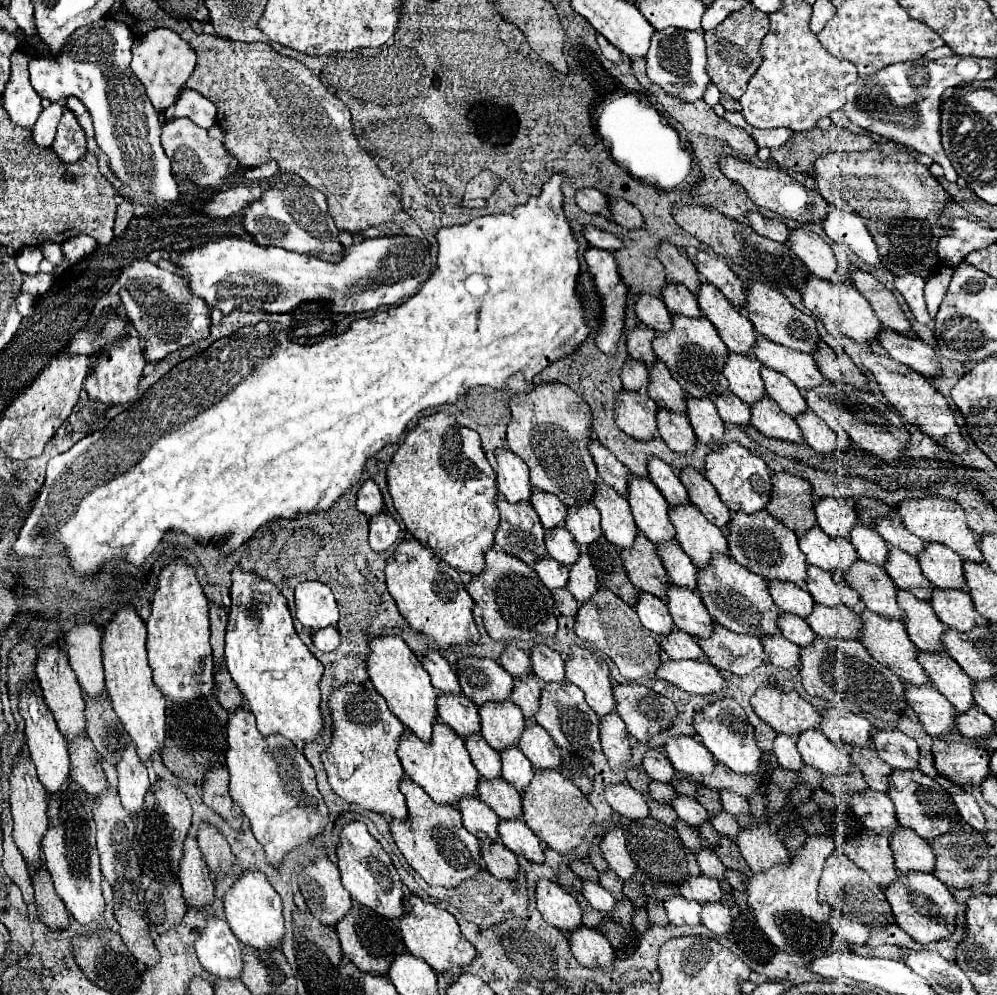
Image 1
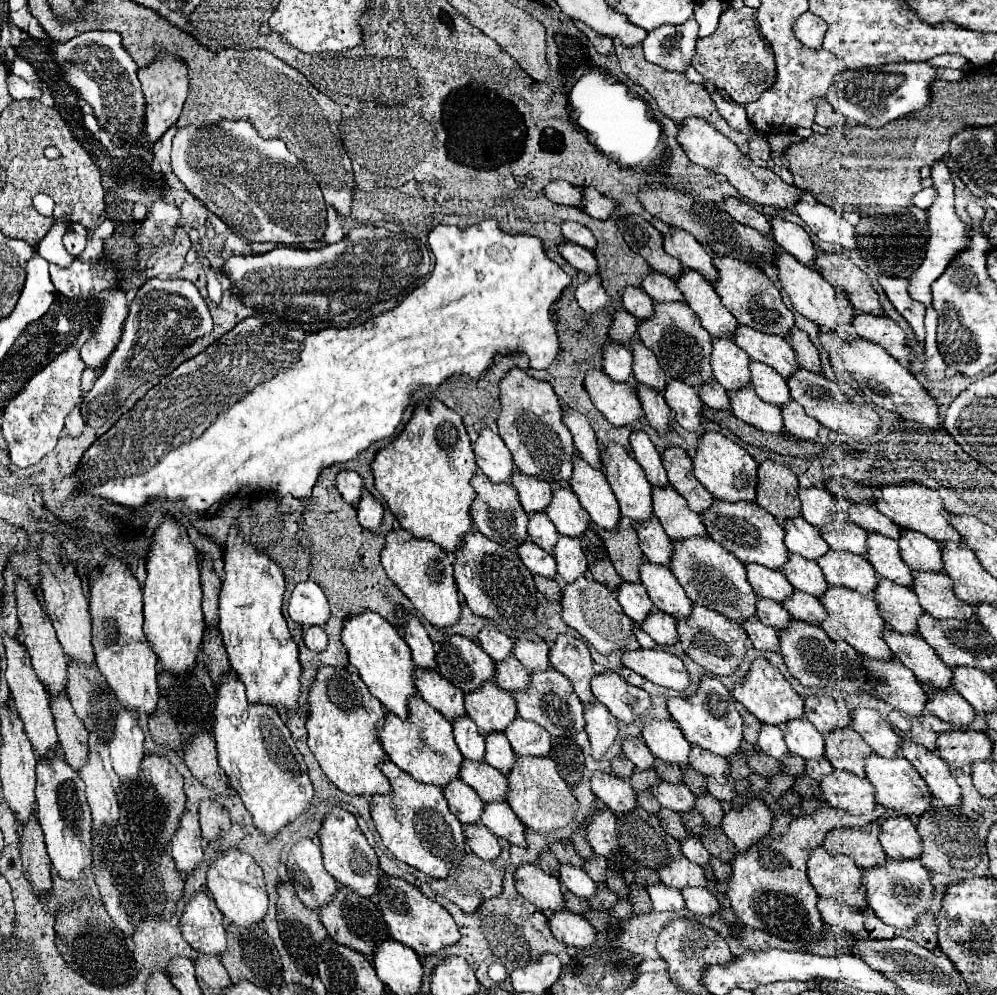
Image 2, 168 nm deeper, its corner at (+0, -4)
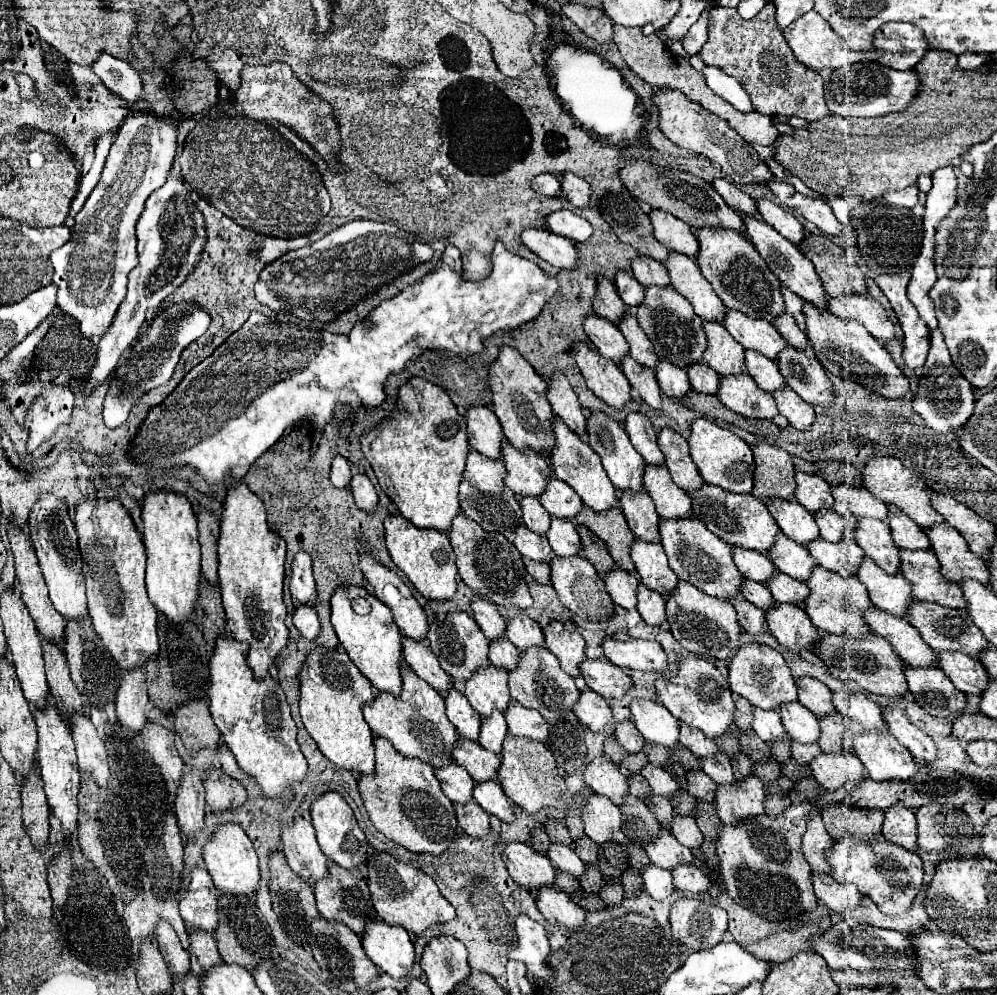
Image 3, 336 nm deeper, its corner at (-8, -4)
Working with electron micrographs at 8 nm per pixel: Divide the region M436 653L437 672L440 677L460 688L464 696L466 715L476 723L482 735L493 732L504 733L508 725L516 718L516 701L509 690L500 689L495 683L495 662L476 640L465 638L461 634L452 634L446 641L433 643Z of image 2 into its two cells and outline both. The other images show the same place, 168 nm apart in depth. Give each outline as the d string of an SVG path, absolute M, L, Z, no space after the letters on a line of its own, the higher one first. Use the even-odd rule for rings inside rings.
M452 634L446 641L433 643L440 677L469 694L488 681L495 681L495 662L476 640Z
M495 681L485 682L481 688L464 696L466 715L476 723L482 735L504 733L516 718L516 701L509 690L500 689Z

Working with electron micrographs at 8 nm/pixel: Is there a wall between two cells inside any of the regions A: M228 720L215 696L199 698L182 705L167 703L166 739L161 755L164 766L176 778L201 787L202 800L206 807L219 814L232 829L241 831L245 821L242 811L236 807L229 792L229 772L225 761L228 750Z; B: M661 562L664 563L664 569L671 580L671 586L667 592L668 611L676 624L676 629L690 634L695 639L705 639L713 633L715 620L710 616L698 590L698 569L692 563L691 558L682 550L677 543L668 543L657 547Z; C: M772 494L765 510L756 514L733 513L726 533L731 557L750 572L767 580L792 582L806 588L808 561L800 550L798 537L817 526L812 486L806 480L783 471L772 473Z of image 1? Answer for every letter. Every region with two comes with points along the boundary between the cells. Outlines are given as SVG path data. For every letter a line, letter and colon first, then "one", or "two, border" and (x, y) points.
A: two, border (225, 768), (223, 766), (215, 766), (210, 769), (205, 774), (201, 787)
B: two, border (671, 583), (682, 585), (698, 593)
C: two, border (765, 510), (791, 529), (797, 537)

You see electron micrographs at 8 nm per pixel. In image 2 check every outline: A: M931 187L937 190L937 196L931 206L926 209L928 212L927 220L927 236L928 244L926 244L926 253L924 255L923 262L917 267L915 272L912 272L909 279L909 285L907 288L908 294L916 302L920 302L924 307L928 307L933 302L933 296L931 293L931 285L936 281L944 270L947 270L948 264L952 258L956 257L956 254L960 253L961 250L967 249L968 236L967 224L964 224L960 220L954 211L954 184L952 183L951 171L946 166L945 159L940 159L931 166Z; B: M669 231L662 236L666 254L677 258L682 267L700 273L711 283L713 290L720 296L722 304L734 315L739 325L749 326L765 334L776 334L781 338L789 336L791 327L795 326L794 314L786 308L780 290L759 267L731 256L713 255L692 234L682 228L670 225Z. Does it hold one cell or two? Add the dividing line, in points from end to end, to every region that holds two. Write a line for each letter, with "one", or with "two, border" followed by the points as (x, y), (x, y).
A: one
B: two, border (713, 255), (712, 263), (717, 274), (715, 279), (710, 282)

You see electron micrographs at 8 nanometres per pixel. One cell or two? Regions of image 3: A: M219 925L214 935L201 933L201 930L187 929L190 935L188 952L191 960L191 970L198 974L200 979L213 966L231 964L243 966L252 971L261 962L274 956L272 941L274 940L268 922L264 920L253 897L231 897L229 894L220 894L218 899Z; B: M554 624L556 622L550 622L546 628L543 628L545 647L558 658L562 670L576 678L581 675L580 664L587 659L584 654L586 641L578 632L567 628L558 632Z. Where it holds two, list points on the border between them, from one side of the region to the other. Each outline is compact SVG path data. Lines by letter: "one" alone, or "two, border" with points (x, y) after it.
A: two, border (214, 935), (217, 949), (223, 962)
B: one

